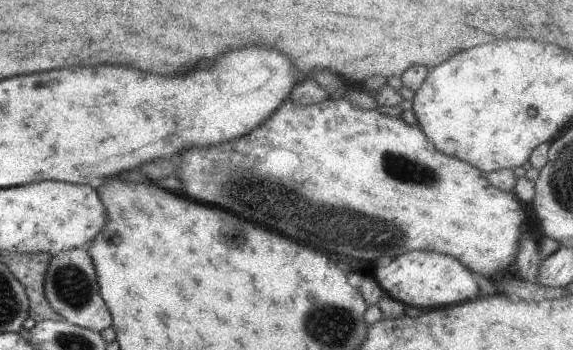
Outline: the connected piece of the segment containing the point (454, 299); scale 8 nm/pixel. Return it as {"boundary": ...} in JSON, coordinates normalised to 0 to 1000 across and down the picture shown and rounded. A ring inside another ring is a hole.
{"boundary":[[[717,714],[695,729],[675,763],[658,760],[651,791],[686,854],[731,883],[794,871],[836,846],[831,786],[792,734],[757,717]]]}

